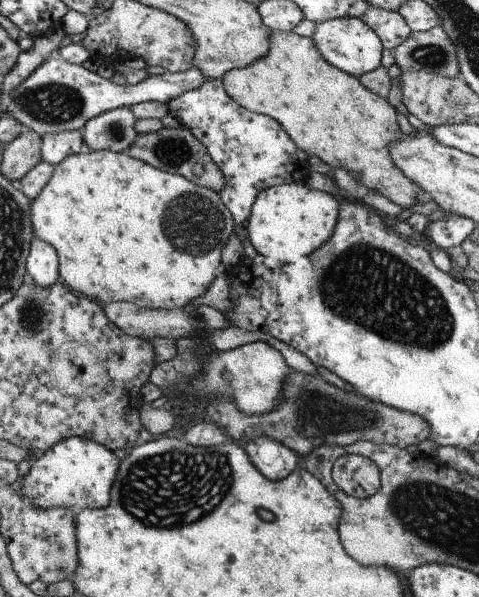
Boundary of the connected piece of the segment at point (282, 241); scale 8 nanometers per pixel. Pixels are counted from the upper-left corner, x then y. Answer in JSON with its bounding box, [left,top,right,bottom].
[247,182,340,264]

